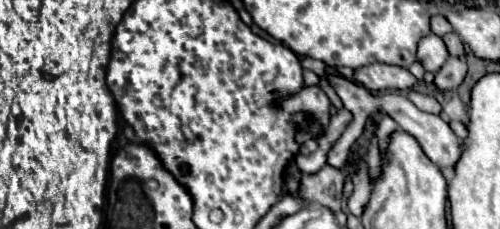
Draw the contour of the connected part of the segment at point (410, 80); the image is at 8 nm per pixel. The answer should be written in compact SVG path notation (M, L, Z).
M379 62L357 68L355 80L371 92L409 90L417 82L417 78L407 68L391 66L391 64L379 64Z

